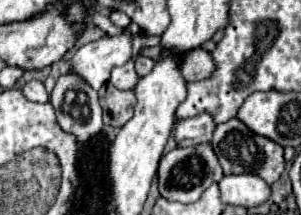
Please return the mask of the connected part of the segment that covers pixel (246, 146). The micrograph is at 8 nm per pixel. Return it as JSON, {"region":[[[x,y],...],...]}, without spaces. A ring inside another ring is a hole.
{"region":[[[238,118],[218,124],[210,144],[224,168],[224,174],[256,174],[266,184],[274,184],[284,172],[284,148],[272,140],[266,140],[264,136],[250,132],[250,128],[246,128],[246,124],[242,124]]]}

